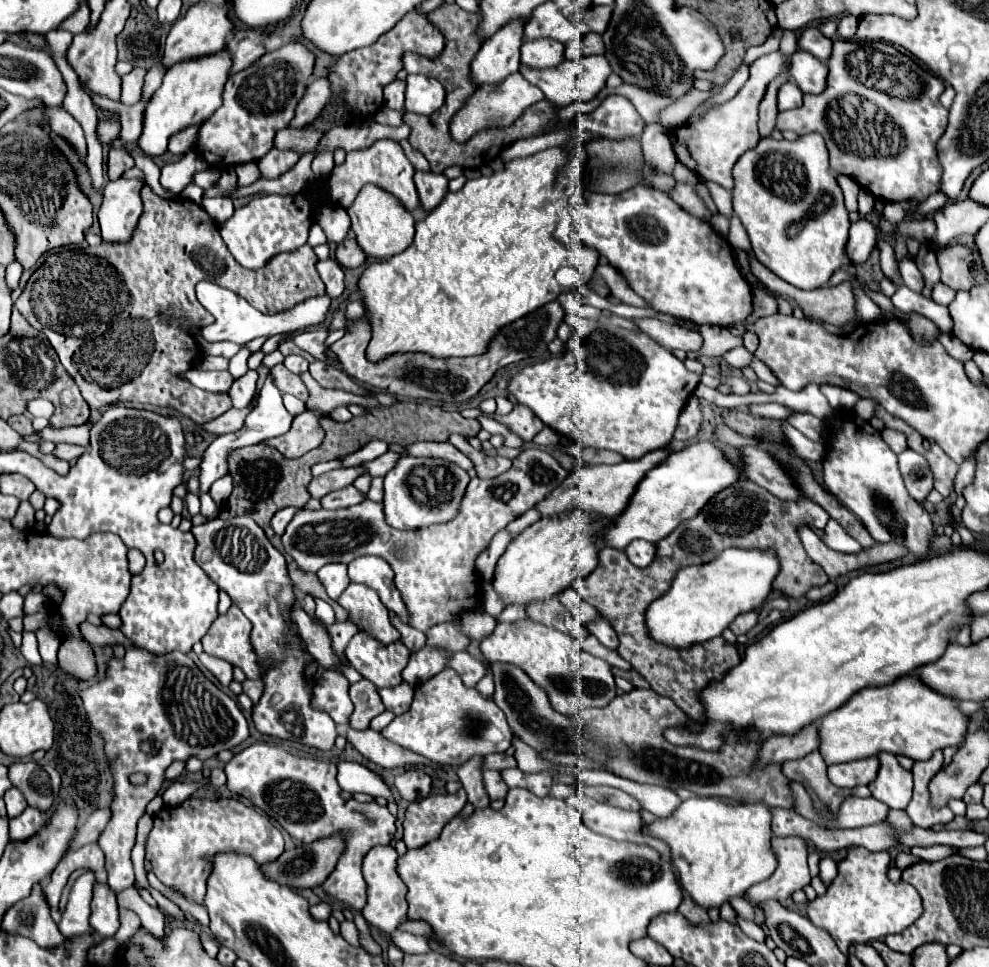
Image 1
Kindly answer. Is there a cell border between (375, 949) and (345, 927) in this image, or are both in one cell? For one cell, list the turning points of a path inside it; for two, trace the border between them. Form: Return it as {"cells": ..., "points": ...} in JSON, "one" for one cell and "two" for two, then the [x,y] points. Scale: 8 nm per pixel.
{"cells":"two","points":[[353,921],[360,932],[361,947]]}

